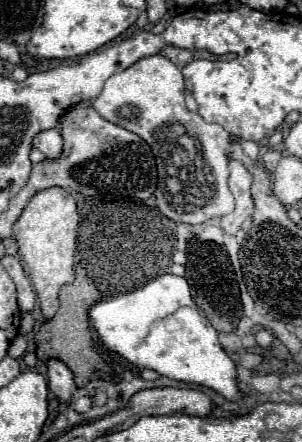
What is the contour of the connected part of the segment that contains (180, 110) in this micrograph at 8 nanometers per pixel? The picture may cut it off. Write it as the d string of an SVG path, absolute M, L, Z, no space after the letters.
M150 55L136 61L122 73L112 75L90 105L104 119L140 135L150 145L158 167L156 205L168 219L198 225L234 211L234 197L228 189L226 155L230 133L220 125L206 123L198 113L186 109L184 79L170 59Z

